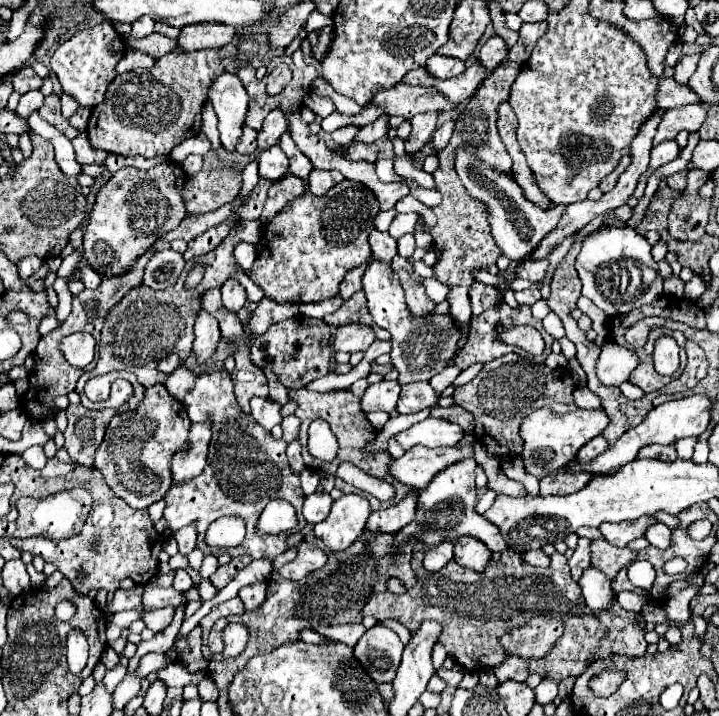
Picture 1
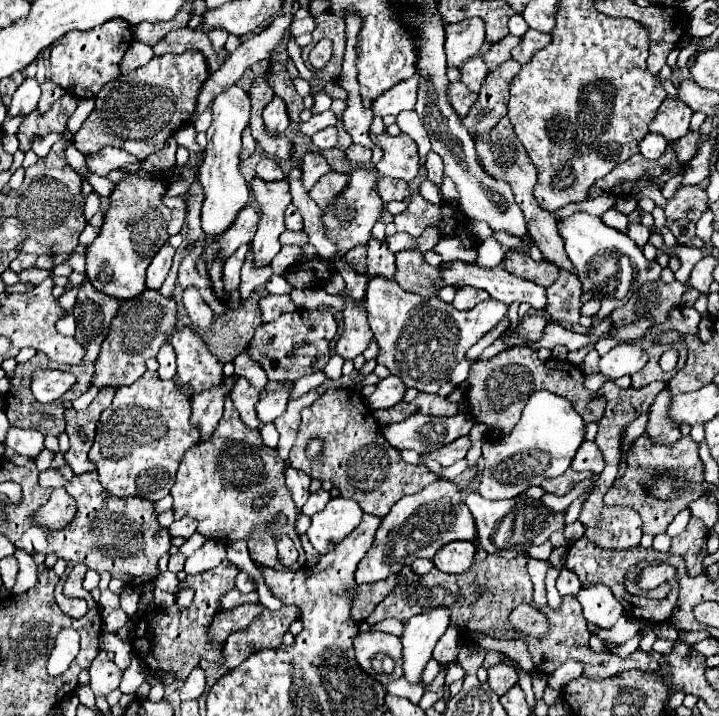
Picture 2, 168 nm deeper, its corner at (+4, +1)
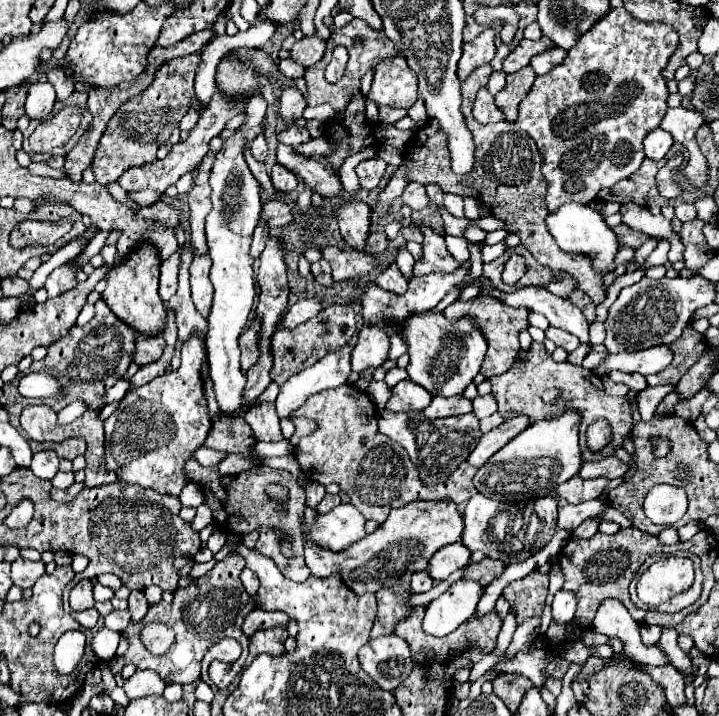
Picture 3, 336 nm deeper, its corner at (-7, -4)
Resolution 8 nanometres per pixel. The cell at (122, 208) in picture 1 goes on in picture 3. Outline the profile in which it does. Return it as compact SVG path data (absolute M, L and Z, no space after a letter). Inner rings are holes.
M140 242L128 256L124 256L124 262L110 268L106 274L106 290L102 292L102 300L118 318L140 334L160 334L166 322L166 310L158 296L158 270L160 254L156 246L152 242Z

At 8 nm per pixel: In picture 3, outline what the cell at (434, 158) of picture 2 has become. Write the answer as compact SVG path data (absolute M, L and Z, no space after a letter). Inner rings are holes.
M444 194L444 206L446 206L446 210L452 214L452 216L456 216L456 218L462 218L464 216L464 206L462 206L462 198L460 196L456 196L456 194Z

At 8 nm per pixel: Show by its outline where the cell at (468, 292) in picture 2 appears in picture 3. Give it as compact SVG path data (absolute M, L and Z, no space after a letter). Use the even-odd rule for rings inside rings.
M480 294L480 296L472 298L472 300L468 300L468 302L462 302L462 300L452 302L452 304L444 310L444 314L446 314L448 318L462 318L462 316L466 316L466 314L478 318L480 326L484 328L484 336L488 338L488 358L484 358L484 364L482 364L482 368L480 368L480 372L482 372L486 378L490 378L490 376L494 376L494 374L504 374L504 372L512 366L512 362L514 362L514 358L516 358L518 350L520 350L518 334L520 334L520 330L528 328L528 322L526 322L528 310L526 310L526 308L512 308L512 306L502 304L500 300L496 300L496 298L492 298L492 296Z

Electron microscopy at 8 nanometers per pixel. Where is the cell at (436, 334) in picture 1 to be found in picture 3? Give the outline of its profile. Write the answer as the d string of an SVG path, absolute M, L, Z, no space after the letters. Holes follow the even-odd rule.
M420 312L412 314L400 324L390 322L388 330L398 332L406 346L410 364L406 366L408 378L422 388L426 388L432 396L456 396L462 394L464 388L474 380L474 376L480 370L480 364L484 360L484 354L488 350L488 342L484 338L484 332L476 318L444 318L444 312Z

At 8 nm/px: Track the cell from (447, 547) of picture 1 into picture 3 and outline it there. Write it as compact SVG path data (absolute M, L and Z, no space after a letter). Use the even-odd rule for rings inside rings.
M424 570L424 572L416 572L416 574L412 576L412 582L410 582L412 592L416 592L416 594L428 592L428 590L432 588L432 584L434 584L434 580L430 578L430 574L428 574L426 570Z

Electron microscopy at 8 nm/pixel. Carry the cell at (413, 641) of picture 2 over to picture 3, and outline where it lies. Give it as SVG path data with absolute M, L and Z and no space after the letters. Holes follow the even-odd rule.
M472 580L454 582L442 596L432 600L424 616L424 632L444 638L454 632L462 622L466 622L482 596L480 584Z

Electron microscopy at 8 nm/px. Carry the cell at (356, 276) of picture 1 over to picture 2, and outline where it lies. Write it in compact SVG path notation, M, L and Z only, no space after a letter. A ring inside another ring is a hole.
M361 245L361 247L357 247L357 249L351 249L351 251L345 255L345 259L347 259L347 263L353 265L359 273L365 273L365 259L367 259L367 249L365 249L365 245Z

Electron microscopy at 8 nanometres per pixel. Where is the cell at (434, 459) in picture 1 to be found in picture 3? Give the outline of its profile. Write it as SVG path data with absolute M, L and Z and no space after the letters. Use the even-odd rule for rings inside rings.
M514 416L512 420L506 420L504 424L500 424L498 428L490 430L488 434L484 434L478 442L478 446L472 450L472 454L468 456L468 464L472 464L474 468L484 466L500 448L504 448L514 436L518 436L524 428L528 426L528 418L524 416Z

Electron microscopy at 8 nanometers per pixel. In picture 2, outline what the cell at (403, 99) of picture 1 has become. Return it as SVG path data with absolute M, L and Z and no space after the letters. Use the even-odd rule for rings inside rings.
M459 81L459 83L449 85L449 99L451 99L453 109L457 111L457 115L465 117L465 113L469 113L469 109L477 101L477 93L469 91L469 87Z

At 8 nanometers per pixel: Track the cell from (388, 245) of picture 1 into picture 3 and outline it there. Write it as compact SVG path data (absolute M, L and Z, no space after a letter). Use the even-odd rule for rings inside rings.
M392 262L388 268L384 268L378 276L376 276L376 284L386 288L386 290L392 290L394 294L404 294L406 286L408 286L408 280L404 278L404 274L398 270L396 262Z

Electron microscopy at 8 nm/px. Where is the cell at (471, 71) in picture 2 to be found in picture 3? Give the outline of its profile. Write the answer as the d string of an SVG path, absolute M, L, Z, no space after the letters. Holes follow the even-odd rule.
M492 72L490 74L490 80L488 80L488 92L490 94L498 94L502 88L504 88L504 84L506 84L506 74L504 72Z

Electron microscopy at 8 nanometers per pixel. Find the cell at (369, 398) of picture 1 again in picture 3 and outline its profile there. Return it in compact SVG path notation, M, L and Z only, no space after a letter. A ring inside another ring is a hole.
M402 380L392 388L392 396L386 402L386 410L390 412L410 412L424 410L432 402L432 394L412 380Z

